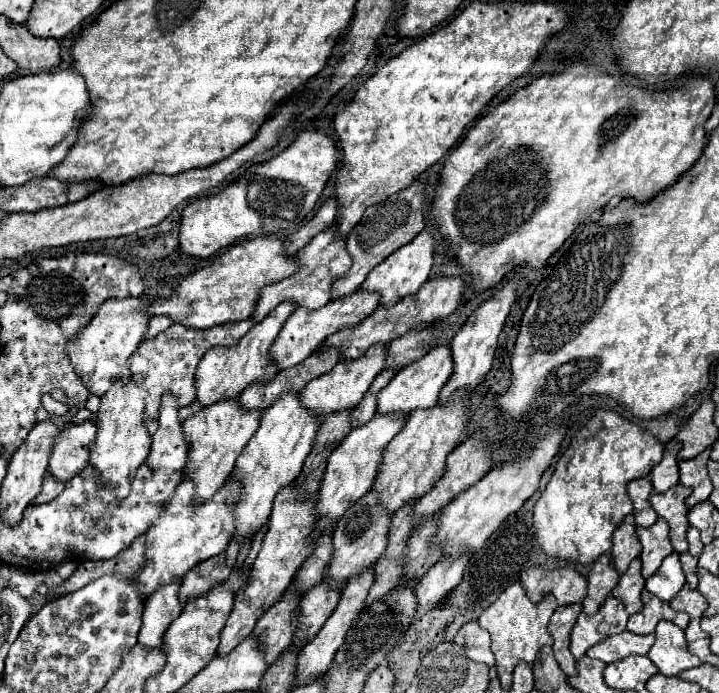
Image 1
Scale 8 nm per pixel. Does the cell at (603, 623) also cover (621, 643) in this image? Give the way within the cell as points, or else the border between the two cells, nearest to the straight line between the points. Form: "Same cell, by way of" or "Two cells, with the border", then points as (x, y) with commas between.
Two cells, with the border (586, 655), (586, 652), (592, 646), (603, 642), (610, 636), (625, 632), (627, 629)

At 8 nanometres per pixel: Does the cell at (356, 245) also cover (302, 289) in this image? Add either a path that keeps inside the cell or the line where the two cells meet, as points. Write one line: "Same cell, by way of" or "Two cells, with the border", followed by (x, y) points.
Two cells, with the border (331, 301), (331, 283), (336, 278), (346, 274), (352, 263), (352, 259), (346, 250), (345, 240)

